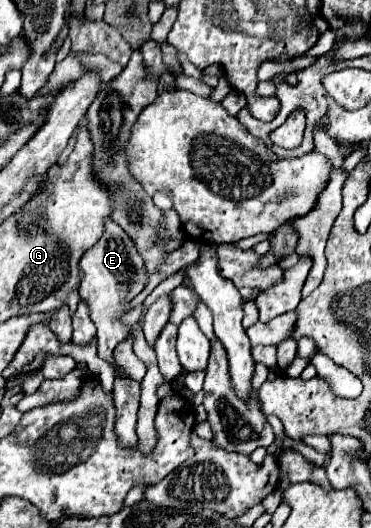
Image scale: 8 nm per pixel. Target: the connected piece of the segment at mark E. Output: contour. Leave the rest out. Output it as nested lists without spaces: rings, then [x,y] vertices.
[[[113,220],[105,222],[105,232],[95,246],[85,250],[79,260],[79,294],[89,302],[91,318],[97,326],[98,356],[113,364],[111,352],[113,348],[127,338],[129,330],[119,322],[119,316],[129,310],[129,302],[143,290],[147,284],[147,276],[143,274],[143,260],[139,258],[131,238],[127,238],[125,230],[119,228]]]

